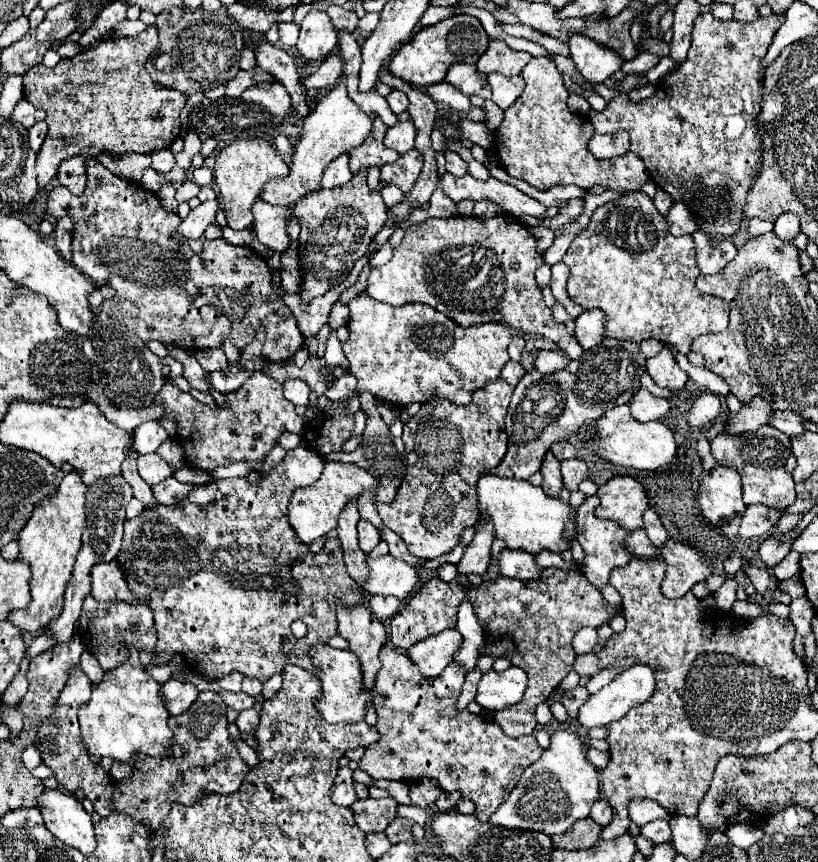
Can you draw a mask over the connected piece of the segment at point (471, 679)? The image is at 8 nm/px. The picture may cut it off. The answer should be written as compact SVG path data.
M474 668L472 672L468 672L468 674L466 674L466 680L464 680L462 692L460 692L458 700L456 700L456 708L458 708L458 710L466 710L468 702L472 702L472 700L474 700L474 696L476 696L476 686L478 686L480 676L482 676L482 672L480 672L480 670L476 670L476 668Z

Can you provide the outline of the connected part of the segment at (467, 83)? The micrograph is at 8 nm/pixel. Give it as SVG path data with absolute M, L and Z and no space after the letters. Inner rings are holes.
M452 64L446 72L444 82L452 84L456 90L460 90L466 96L480 96L484 100L488 100L492 96L490 86L486 84L486 76L476 72L476 66Z

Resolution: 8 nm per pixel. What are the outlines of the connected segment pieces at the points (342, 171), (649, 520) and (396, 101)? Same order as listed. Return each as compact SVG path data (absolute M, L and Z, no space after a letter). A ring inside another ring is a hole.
M348 154L338 156L336 160L332 160L322 176L322 188L336 188L346 184L352 178L352 172L348 168Z
M648 508L644 512L644 530L646 530L646 534L654 546L662 546L668 540L668 534L666 534L658 514L652 508Z
M392 90L392 92L386 96L386 100L388 100L390 108L392 108L396 114L402 114L402 112L408 110L408 98L406 98L406 94L400 92L400 90Z

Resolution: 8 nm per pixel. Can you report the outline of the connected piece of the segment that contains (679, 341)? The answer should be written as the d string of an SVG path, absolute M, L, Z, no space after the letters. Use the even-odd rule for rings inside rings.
M632 192L632 194L624 194L620 196L618 200L614 202L608 202L604 206L598 206L590 218L590 224L586 230L582 230L570 244L564 260L562 260L568 268L570 268L570 276L568 276L568 296L570 300L574 300L576 304L582 306L582 310L602 310L604 312L604 336L606 338L618 338L618 340L632 340L632 342L642 342L646 338L654 338L654 340L660 340L662 344L668 344L668 346L674 346L680 354L688 354L690 352L690 344L694 338L702 336L702 334L710 334L710 332L722 332L728 328L728 304L722 300L722 298L716 298L716 296L706 296L706 294L700 294L698 288L696 288L696 278L700 274L698 270L698 264L696 264L696 248L694 248L694 238L692 236L672 236L668 232L668 226L666 226L666 220L664 216L656 210L654 202L650 196L646 196L644 192Z

